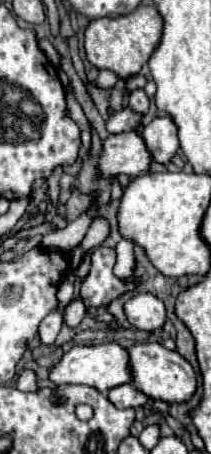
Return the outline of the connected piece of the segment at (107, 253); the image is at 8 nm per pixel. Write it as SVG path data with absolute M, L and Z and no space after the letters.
M95 248L91 260L91 272L83 282L83 302L87 308L105 308L111 300L137 288L135 282L121 280L113 274L117 260L117 252L113 248Z

